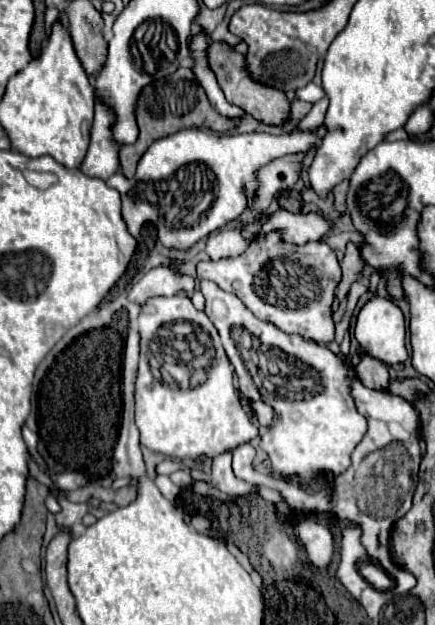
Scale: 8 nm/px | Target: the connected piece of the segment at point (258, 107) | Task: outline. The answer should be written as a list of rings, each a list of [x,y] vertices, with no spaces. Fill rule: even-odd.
[[[211,43],[209,45],[209,65],[211,69],[215,71],[217,75],[217,81],[227,97],[229,103],[241,107],[247,115],[251,115],[253,119],[257,119],[259,123],[263,125],[277,125],[277,127],[283,127],[285,123],[289,123],[289,109],[291,109],[291,103],[289,99],[285,97],[283,91],[277,91],[273,87],[265,87],[261,83],[255,83],[247,73],[245,73],[245,61],[243,61],[243,55],[241,53],[233,53],[229,49],[229,45],[225,43]]]

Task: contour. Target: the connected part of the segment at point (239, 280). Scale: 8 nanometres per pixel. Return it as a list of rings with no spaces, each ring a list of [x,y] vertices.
[[[259,233],[237,257],[201,261],[197,265],[197,277],[231,291],[257,319],[269,321],[285,333],[299,333],[319,345],[335,339],[331,305],[341,281],[341,265],[335,251],[323,239],[293,245],[293,241],[285,241],[281,233]]]

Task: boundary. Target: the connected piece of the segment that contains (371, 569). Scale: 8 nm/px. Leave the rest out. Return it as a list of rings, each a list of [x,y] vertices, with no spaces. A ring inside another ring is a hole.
[[[359,563],[361,575],[375,587],[375,589],[391,589],[393,581],[387,577],[387,573],[375,565],[375,563]]]

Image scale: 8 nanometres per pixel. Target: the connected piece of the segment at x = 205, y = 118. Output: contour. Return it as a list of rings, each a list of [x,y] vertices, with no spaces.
[[[177,69],[169,81],[153,81],[153,85],[147,85],[145,89],[141,89],[137,103],[135,103],[135,119],[137,119],[137,141],[123,145],[119,149],[119,163],[121,163],[121,173],[125,177],[133,177],[135,173],[135,165],[137,159],[147,151],[147,147],[161,137],[169,137],[181,129],[191,129],[191,127],[199,127],[199,129],[211,129],[215,133],[227,133],[231,127],[235,127],[233,119],[225,119],[221,117],[209,103],[205,91],[201,89],[201,85],[195,81],[191,69]]]

